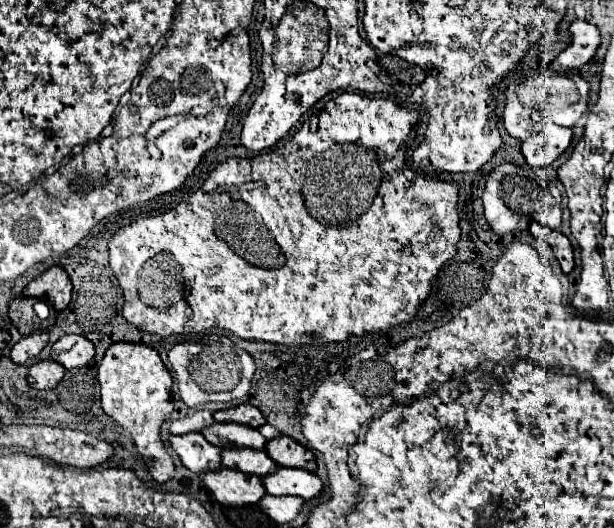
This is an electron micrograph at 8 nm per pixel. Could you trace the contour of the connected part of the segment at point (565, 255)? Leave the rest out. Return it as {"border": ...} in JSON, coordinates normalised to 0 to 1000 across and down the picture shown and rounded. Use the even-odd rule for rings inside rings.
{"border":[[[865,419],[862,438],[865,438],[871,449],[884,453],[884,456],[901,472],[904,487],[907,487],[910,498],[914,498],[917,517],[930,517],[930,509],[933,509],[933,472],[930,472],[927,453],[923,453],[917,441],[881,426],[878,419]]]}

